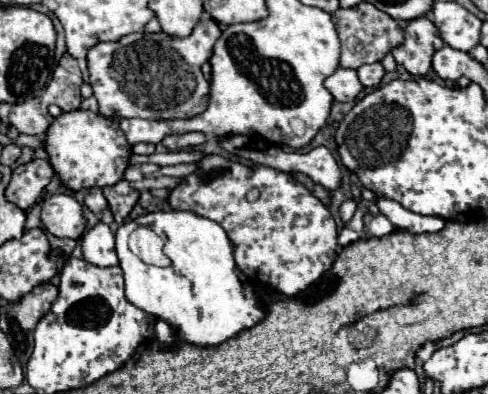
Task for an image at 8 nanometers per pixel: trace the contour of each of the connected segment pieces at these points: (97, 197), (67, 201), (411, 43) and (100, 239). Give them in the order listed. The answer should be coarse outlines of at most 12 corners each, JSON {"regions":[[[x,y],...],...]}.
{"regions":[[[90,189],[84,205],[94,213],[108,207],[102,189]],[[72,195],[42,203],[42,223],[56,237],[78,241],[86,229]],[[420,17],[404,27],[392,51],[412,75],[432,71],[444,47],[438,27]],[[98,223],[82,237],[84,259],[98,267],[118,265],[114,235]]]}

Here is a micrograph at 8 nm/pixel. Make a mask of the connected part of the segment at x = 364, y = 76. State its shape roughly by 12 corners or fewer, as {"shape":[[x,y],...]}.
{"shape":[[382,63],[362,65],[358,77],[364,87],[378,87],[384,77]]}

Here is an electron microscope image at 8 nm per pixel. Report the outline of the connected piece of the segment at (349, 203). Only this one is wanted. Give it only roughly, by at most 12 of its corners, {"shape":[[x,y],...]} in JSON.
{"shape":[[352,198],[340,206],[340,217],[344,223],[351,220],[357,207]]}

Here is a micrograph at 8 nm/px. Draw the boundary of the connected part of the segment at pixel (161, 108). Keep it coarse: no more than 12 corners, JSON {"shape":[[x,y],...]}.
{"shape":[[132,33],[88,51],[110,119],[206,111],[200,67],[220,37]]}

